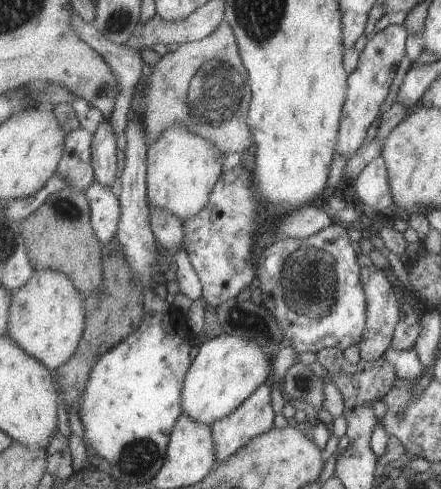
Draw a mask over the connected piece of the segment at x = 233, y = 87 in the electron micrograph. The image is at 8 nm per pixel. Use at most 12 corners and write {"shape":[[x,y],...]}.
{"shape":[[224,19],[152,68],[148,145],[171,124],[254,144],[249,72]]}

